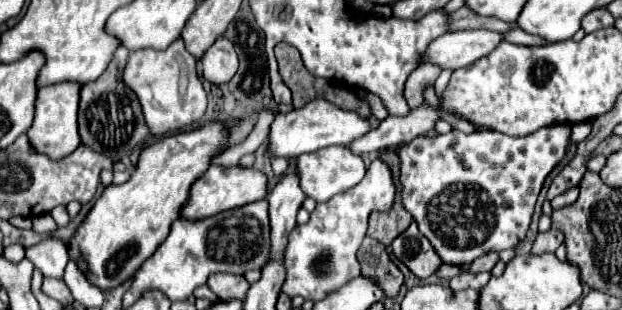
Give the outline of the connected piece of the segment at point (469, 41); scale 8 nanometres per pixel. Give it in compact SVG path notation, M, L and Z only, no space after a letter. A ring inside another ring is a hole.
M461 30L461 32L447 32L433 40L427 52L421 58L423 62L439 64L441 68L465 68L475 60L487 56L497 48L503 40L503 34L491 30Z

